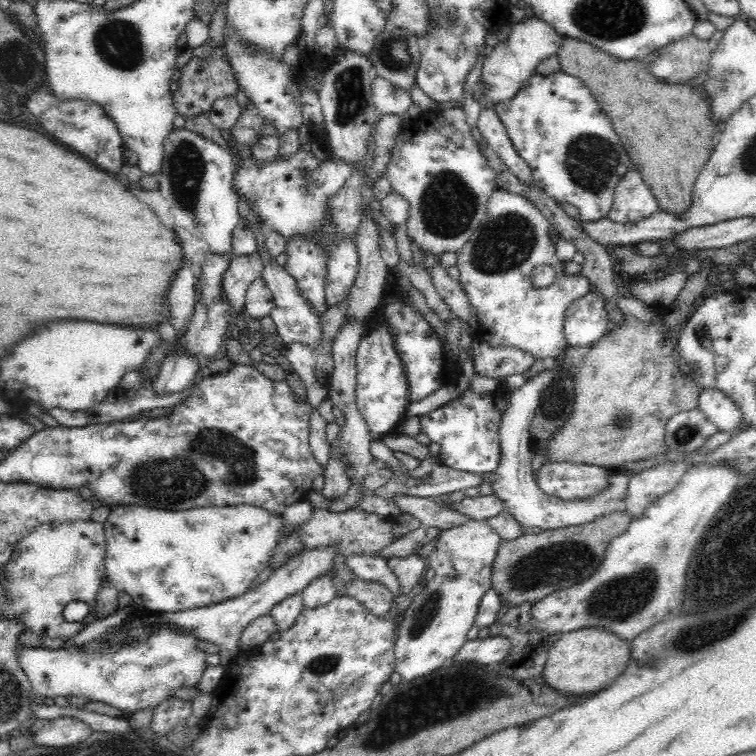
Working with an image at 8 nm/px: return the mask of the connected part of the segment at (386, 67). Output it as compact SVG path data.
M385 23L384 30L376 35L372 50L366 56L378 77L410 94L411 88L416 85L421 60L418 39L411 31Z

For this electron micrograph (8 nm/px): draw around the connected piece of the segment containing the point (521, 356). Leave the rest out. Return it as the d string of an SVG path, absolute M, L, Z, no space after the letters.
M478 336L472 337L471 348L474 351L472 360L476 374L488 378L504 379L513 374L530 372L537 360L519 348L492 348L486 342L480 341Z

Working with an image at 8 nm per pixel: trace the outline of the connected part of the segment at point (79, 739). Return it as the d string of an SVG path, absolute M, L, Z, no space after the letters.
M59 717L46 720L34 733L35 742L45 747L79 745L93 733L87 723L74 717Z

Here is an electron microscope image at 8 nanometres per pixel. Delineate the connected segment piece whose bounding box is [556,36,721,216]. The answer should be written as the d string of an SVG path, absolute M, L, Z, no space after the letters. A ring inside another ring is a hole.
M562 36L556 57L559 70L578 77L590 89L600 108L610 118L614 130L618 132L620 140L628 150L634 168L641 172L644 182L656 197L659 210L675 216L688 210L695 180L714 151L715 139L721 131L718 123L712 121L710 103L702 87L692 88L688 84L664 84L662 80L654 78L653 74L648 74L648 70L644 70L646 68L644 64L632 62L630 59L624 62L625 59L610 55L583 40L570 37Z

